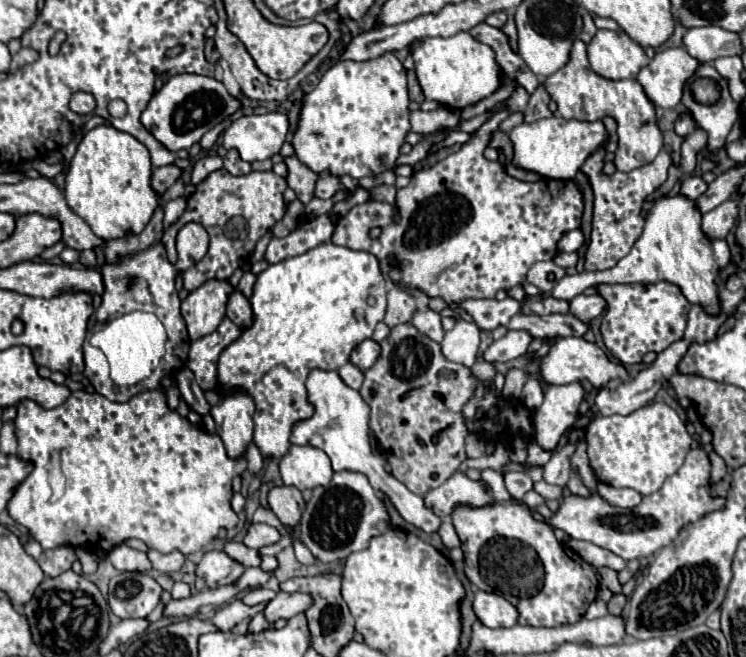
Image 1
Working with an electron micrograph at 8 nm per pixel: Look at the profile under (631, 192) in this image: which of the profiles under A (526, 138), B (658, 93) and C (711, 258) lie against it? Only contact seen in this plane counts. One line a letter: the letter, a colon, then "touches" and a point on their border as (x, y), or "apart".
A: touches (590, 155)
B: apart
C: touches (625, 255)

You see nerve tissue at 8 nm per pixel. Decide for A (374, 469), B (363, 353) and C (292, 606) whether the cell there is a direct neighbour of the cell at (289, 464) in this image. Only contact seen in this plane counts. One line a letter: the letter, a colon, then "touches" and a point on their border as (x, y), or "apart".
A: touches (320, 449)
B: apart
C: apart

